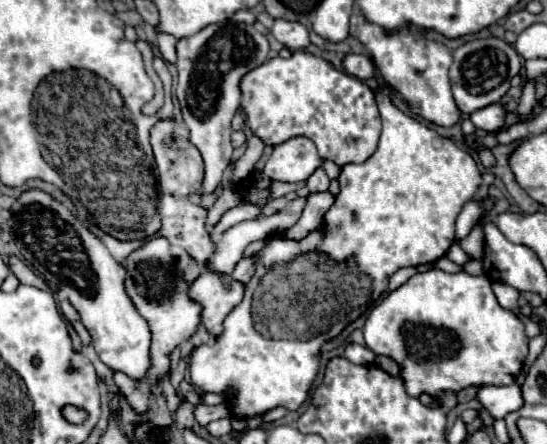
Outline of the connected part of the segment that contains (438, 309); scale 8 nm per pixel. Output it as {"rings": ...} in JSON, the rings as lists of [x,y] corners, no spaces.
{"rings":[[[431,268],[423,274],[411,276],[403,286],[393,290],[379,306],[369,314],[365,328],[365,346],[377,356],[389,356],[399,364],[399,374],[409,396],[421,394],[443,396],[447,392],[457,394],[467,386],[511,386],[523,368],[523,360],[529,350],[529,336],[525,334],[523,320],[499,306],[491,282],[485,276],[471,276],[467,272],[447,274]]]}

